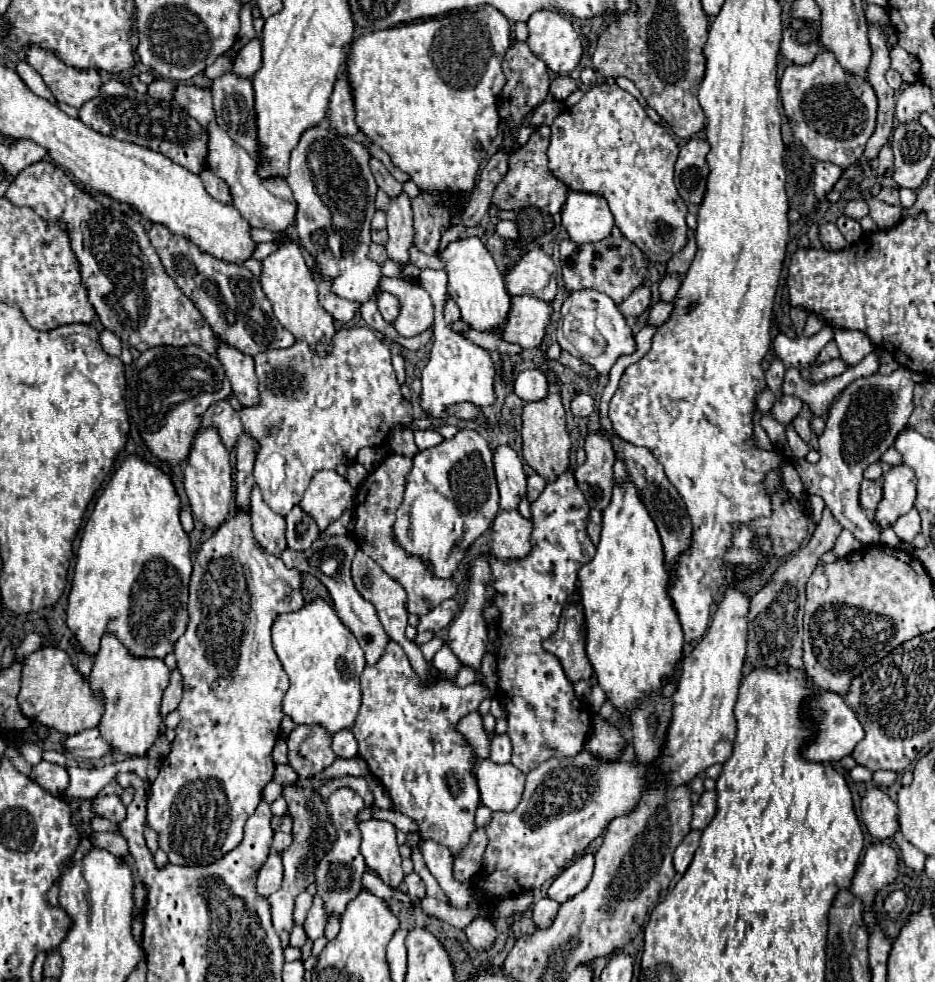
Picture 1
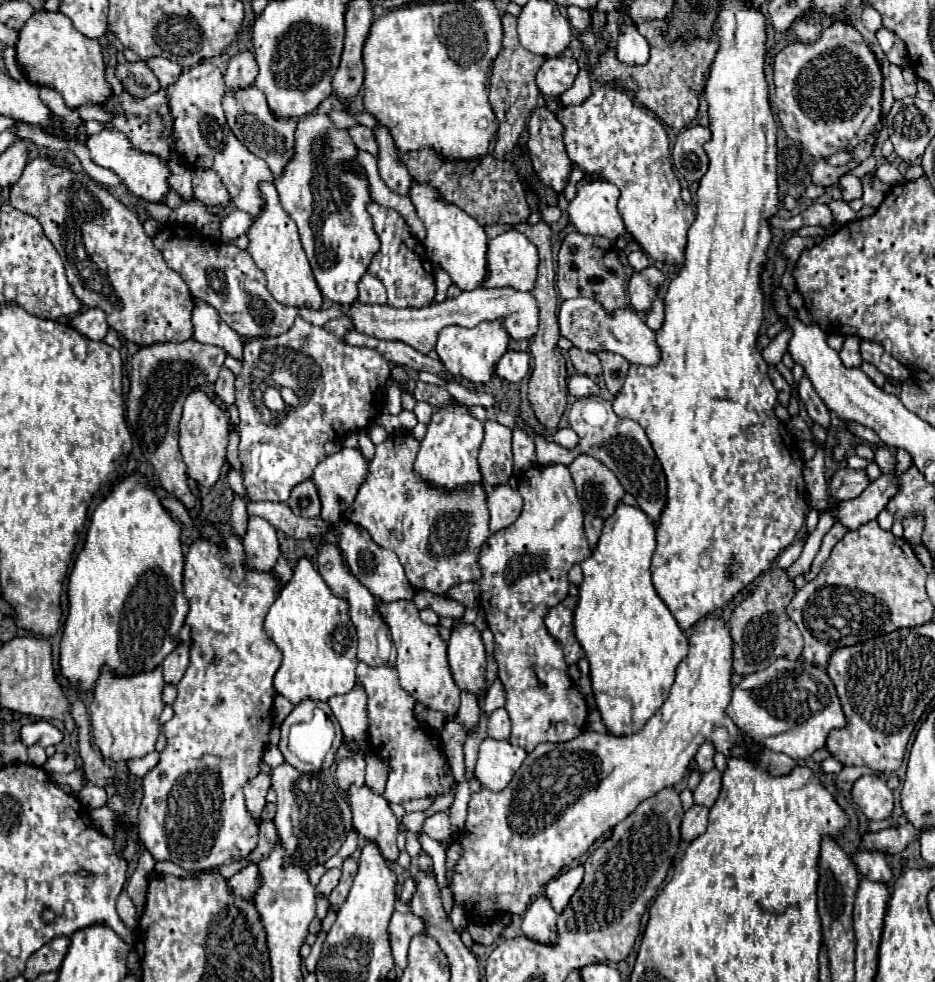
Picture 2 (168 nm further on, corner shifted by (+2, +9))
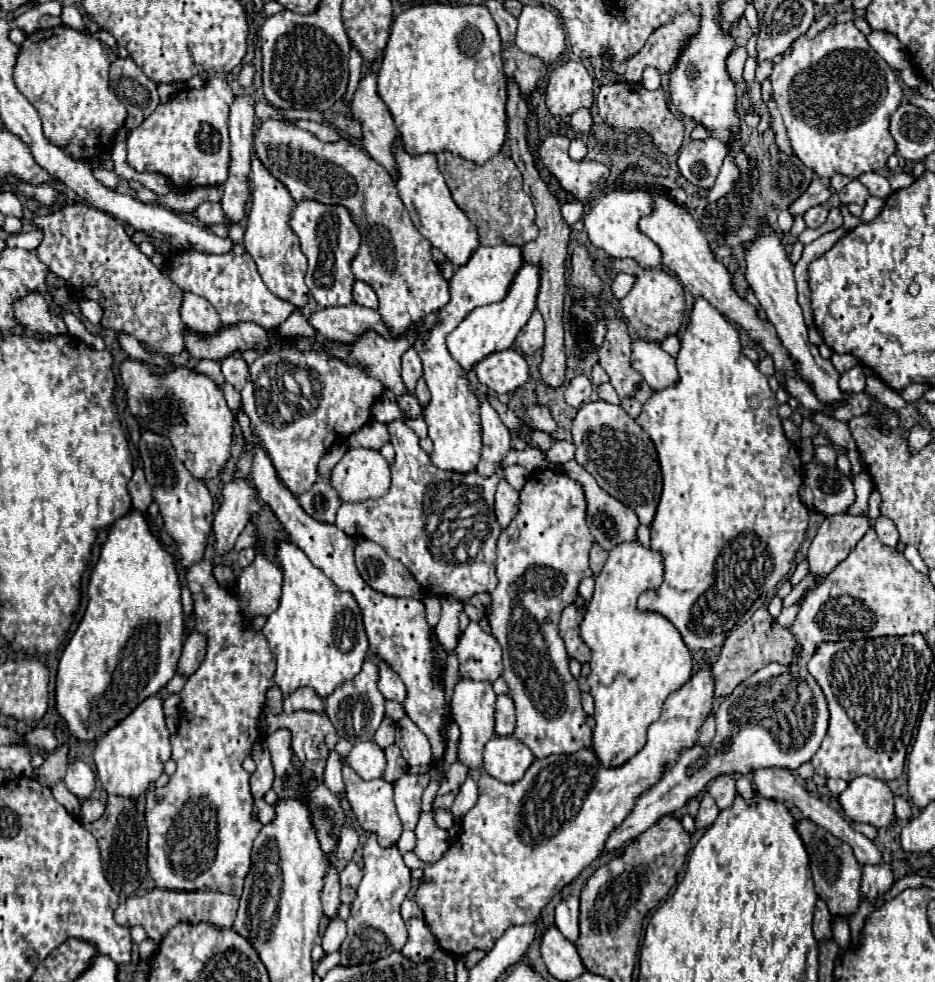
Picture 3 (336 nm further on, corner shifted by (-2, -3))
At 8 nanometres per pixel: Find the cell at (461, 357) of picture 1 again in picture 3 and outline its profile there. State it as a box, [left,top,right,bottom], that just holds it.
[447,261,539,369]

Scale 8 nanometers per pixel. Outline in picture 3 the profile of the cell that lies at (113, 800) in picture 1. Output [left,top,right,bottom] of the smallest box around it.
[79,799,105,823]

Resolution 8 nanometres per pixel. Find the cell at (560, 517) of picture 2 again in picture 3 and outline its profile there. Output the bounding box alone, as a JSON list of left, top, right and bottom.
[487,469,595,759]

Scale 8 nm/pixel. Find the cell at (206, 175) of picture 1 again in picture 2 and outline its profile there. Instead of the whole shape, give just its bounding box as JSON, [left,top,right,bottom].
[193,169,229,205]

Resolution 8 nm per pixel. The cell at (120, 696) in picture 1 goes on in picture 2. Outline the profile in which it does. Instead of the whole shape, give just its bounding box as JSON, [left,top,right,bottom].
[91,665,163,761]

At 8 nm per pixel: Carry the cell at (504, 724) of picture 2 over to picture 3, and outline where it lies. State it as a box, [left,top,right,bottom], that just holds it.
[495,695,515,735]

